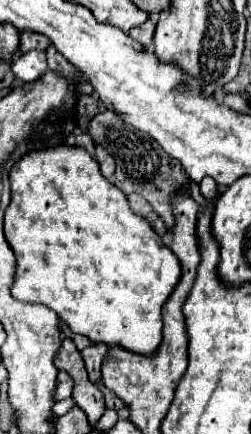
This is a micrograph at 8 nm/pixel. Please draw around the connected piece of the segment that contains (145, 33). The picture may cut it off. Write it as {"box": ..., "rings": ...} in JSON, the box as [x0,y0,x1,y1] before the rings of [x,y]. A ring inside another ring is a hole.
{"box":[129,18,155,48],"rings":[[[147,18],[147,22],[145,22],[145,24],[141,24],[141,26],[133,28],[133,30],[129,30],[131,38],[137,38],[145,48],[149,48],[149,46],[151,46],[153,32],[155,32],[155,22],[153,22],[151,18]]]}

